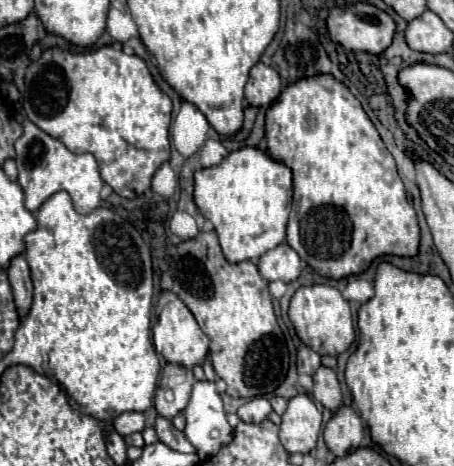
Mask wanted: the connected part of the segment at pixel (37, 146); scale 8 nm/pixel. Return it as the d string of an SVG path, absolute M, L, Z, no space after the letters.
M26 123L24 135L16 141L16 165L18 165L18 183L20 187L24 187L24 205L28 207L28 211L36 213L40 205L58 191L66 191L72 197L74 209L82 215L88 215L96 207L100 207L100 189L104 183L100 179L94 155L90 153L76 155L68 151L58 139L46 135L34 123Z

